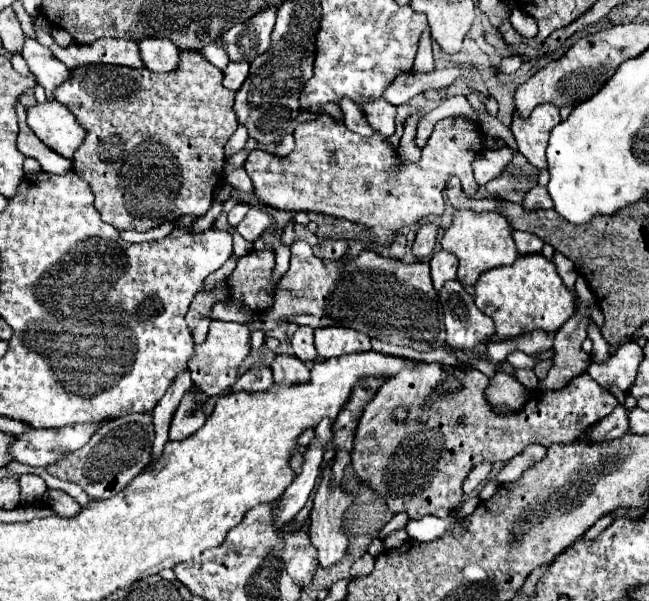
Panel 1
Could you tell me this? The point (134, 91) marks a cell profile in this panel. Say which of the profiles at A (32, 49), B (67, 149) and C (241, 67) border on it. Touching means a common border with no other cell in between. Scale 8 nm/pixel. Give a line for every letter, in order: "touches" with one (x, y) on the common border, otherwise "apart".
A: touches (60, 83)
B: touches (75, 121)
C: touches (224, 85)

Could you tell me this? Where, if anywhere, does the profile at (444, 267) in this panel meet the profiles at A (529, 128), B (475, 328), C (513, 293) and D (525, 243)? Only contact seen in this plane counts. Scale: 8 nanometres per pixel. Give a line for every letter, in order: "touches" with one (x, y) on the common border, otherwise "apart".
A: apart
B: touches (446, 282)
C: apart
D: apart

